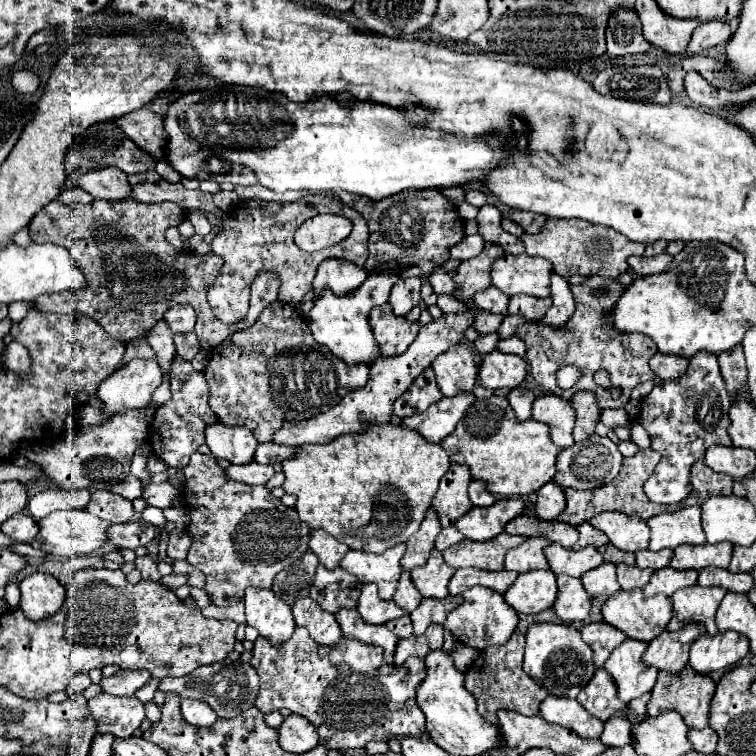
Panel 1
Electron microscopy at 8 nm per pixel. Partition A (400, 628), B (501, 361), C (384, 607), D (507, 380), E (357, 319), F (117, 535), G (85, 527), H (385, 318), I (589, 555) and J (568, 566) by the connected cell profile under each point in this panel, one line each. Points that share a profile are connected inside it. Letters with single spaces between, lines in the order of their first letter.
A
B D
C
E
F
G
H
I J

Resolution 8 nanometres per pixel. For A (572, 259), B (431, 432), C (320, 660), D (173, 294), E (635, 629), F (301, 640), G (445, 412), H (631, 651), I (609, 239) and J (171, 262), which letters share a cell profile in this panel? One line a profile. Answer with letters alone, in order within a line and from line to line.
A I
B G
C F
D J
E
H

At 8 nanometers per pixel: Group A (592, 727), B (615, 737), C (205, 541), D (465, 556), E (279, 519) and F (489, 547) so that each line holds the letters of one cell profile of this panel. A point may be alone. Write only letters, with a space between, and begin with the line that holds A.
A
B
C E
D F

